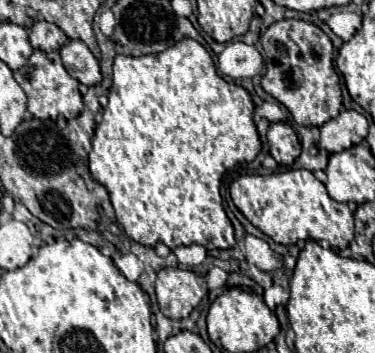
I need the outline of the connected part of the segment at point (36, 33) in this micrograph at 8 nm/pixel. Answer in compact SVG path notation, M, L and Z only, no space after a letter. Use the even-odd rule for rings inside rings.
M36 21L30 27L30 43L32 43L34 49L40 49L40 51L58 51L66 41L68 41L68 37L54 23Z

